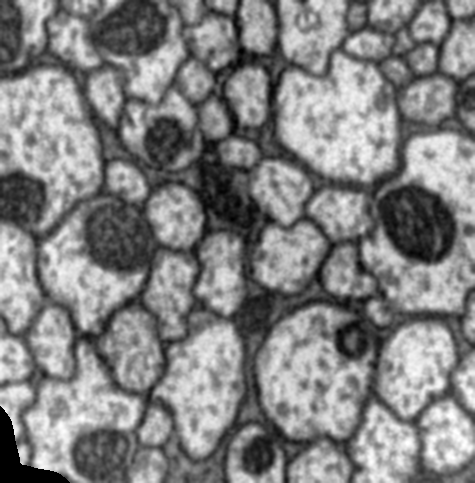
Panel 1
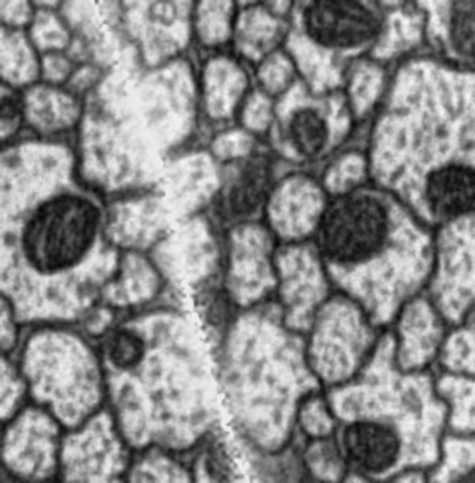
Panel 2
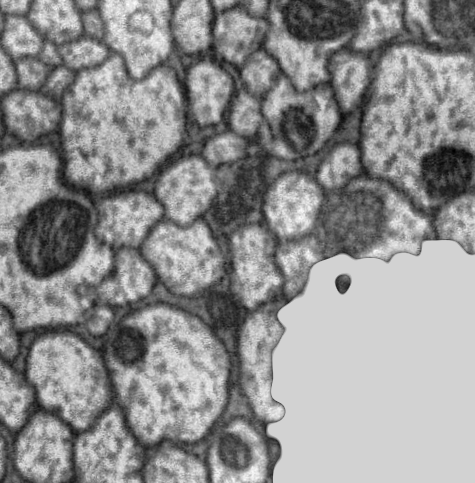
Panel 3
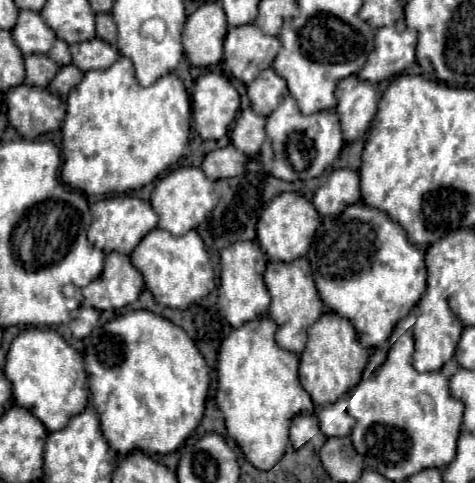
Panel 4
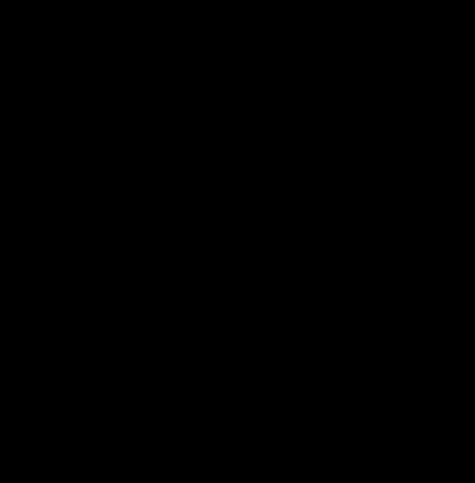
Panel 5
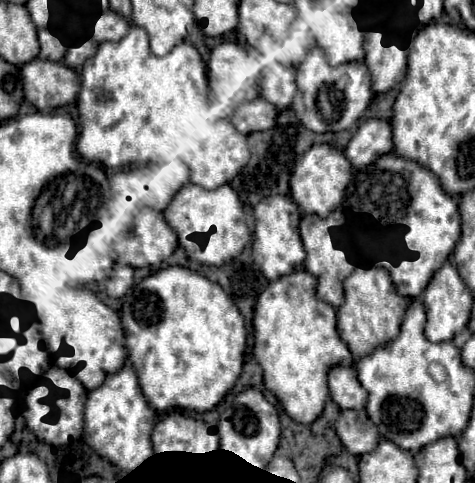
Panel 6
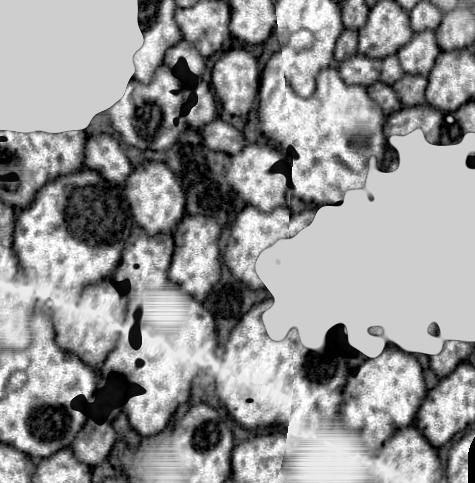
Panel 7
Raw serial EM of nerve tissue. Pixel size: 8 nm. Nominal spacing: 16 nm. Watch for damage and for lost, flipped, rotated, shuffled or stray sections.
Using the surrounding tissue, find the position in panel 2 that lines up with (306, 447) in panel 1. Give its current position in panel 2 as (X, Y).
(171, 456)

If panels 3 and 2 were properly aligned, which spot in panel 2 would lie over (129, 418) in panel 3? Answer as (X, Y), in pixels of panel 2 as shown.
(119, 421)

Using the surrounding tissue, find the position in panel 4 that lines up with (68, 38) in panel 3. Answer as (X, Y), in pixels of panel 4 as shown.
(79, 38)

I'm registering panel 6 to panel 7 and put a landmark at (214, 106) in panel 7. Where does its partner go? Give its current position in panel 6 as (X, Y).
(263, 84)

